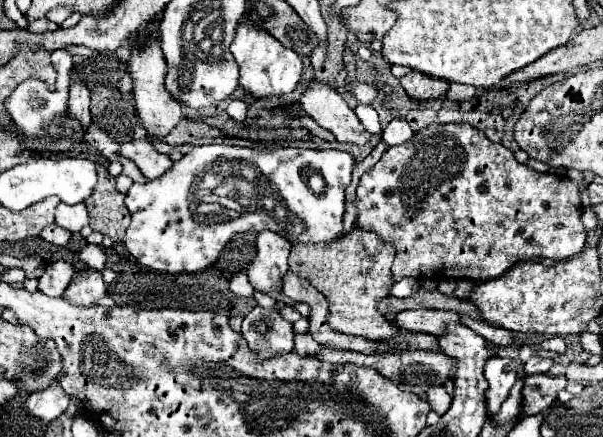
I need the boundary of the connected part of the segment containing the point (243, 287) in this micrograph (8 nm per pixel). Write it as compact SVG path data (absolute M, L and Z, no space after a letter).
M245 272L233 274L231 280L229 280L229 288L231 288L231 292L237 294L237 296L253 296L253 288L251 288Z

